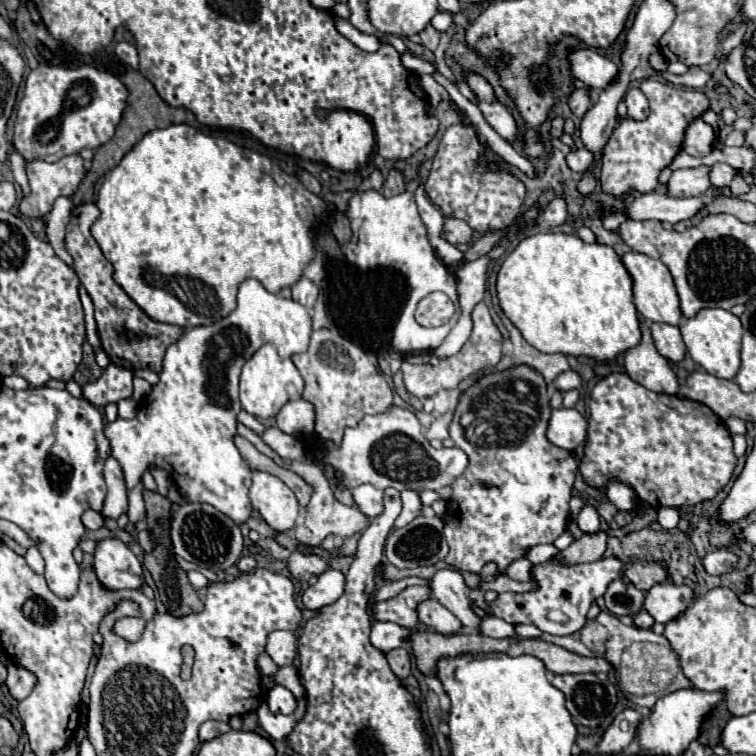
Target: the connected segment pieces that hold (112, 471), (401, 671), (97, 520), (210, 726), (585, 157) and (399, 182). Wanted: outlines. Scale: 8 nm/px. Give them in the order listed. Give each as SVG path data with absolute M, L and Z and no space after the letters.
M114 457L106 459L104 465L104 481L108 487L108 495L104 499L104 509L102 515L110 519L118 519L120 515L128 513L128 489L126 489L126 479L122 473L122 467Z
M398 647L398 649L392 649L386 653L386 659L388 659L388 665L392 669L392 673L402 681L410 675L410 655L404 647Z
M88 509L88 511L82 515L82 523L84 523L84 527L86 527L86 529L96 531L96 529L104 527L104 517L102 517L100 513L96 513L96 511Z
M206 721L202 727L200 727L200 741L210 741L214 737L220 737L224 733L230 731L230 725L228 723L222 723L222 721Z
M584 147L572 149L572 153L566 155L566 165L576 173L584 173L592 165L592 155Z
M392 169L384 181L384 187L382 187L382 195L386 197L392 197L392 195L398 195L398 193L404 193L406 187L404 187L404 179L402 179L402 171L398 169Z

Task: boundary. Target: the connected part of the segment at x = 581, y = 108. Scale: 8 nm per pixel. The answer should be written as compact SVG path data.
M584 88L574 89L570 95L570 99L568 99L568 105L570 105L572 115L582 117L582 115L592 107L589 92Z

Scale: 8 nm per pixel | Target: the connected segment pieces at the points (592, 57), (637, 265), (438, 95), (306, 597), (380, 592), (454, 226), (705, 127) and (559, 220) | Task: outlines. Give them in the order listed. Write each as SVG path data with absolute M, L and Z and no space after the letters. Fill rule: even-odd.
M574 47L568 51L570 71L576 79L592 89L604 89L618 75L618 67L594 49Z
M636 251L626 253L622 257L622 263L632 277L632 293L634 293L634 305L636 305L638 313L644 315L648 321L678 325L682 319L682 311L680 311L680 301L678 301L678 293L674 287L674 279L672 279L668 267L658 259L652 259L648 255L642 255Z
M418 75L418 81L420 81L422 91L426 93L426 97L428 97L428 101L432 105L438 105L441 101L448 101L450 99L446 89L442 85L438 85L432 75Z
M328 569L318 577L316 585L310 585L302 593L302 603L310 611L318 611L326 605L332 605L344 593L344 575L336 569Z
M407 577L400 581L396 581L391 584L382 586L374 593L374 598L377 601L384 601L386 599L395 597L396 595L398 595L398 593L401 593L406 587L414 585L427 586L428 584L429 580L427 579L419 577Z
M446 217L446 221L444 221L444 239L448 243L452 243L452 245L470 243L470 237L472 237L472 229L462 219Z
M700 117L694 119L686 131L684 137L684 151L692 157L704 157L712 151L712 143L714 143L714 131L708 123L704 123Z
M554 197L554 199L546 205L542 217L544 217L544 221L548 221L552 227L562 225L562 223L566 221L566 217L568 217L566 199L564 199L564 197Z

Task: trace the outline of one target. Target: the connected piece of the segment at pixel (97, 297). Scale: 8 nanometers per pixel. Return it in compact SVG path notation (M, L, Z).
M84 203L72 209L72 217L66 227L66 251L74 257L74 271L94 301L100 343L114 365L126 367L126 369L142 367L142 369L152 369L160 373L166 349L174 341L178 341L184 329L176 325L152 321L114 281L112 263L102 255L98 243L90 235L90 227L98 219L98 215L100 215L100 209L94 203Z

